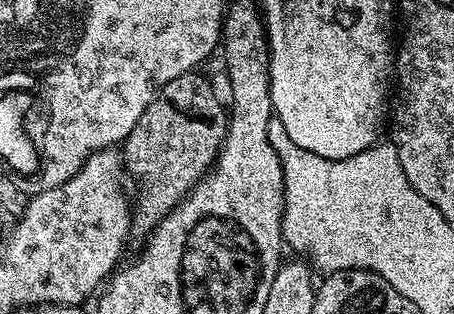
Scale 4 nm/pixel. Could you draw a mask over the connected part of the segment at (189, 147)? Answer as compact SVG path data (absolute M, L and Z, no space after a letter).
M191 72L168 80L164 88L154 97L152 104L144 108L136 128L126 141L121 143L122 164L127 175L138 181L138 198L132 202L132 222L143 232L149 232L158 221L182 199L190 189L210 171L218 161L218 153L226 139L228 110L214 95L214 86L202 72Z

